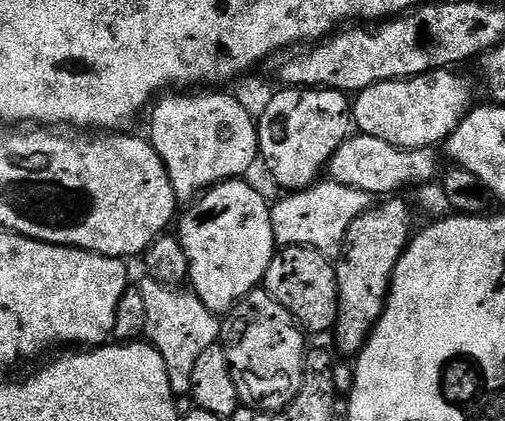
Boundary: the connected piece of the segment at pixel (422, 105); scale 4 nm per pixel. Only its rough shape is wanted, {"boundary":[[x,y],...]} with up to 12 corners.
{"boundary":[[454,69],[357,92],[353,126],[409,151],[470,114]]}

